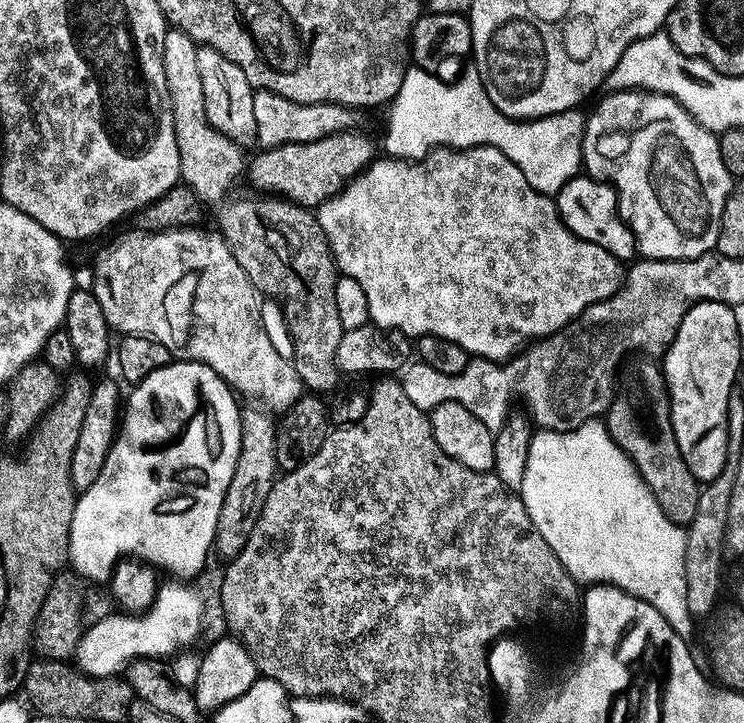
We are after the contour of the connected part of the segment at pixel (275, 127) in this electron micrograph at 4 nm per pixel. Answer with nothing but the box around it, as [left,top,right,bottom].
[254,91,357,150]

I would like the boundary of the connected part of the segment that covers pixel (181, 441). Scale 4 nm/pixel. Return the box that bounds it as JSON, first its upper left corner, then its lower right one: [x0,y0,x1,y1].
[68,360,241,581]

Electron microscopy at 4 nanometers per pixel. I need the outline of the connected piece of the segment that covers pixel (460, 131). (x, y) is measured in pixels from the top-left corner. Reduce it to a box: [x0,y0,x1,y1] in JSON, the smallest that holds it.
[384,66,585,197]

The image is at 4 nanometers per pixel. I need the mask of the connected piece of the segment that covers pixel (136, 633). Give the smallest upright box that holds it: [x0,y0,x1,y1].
[74,582,204,676]

